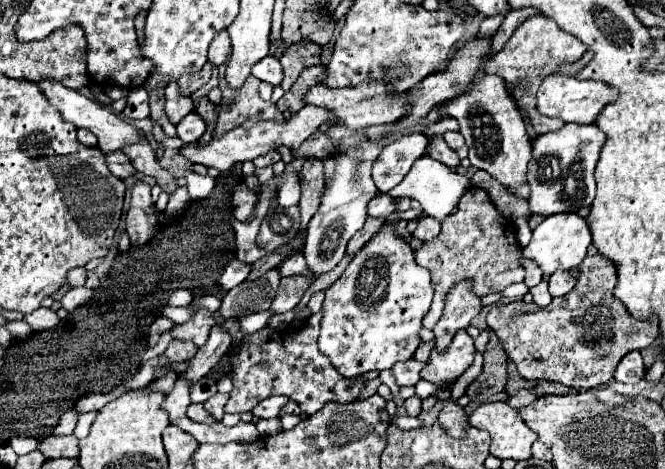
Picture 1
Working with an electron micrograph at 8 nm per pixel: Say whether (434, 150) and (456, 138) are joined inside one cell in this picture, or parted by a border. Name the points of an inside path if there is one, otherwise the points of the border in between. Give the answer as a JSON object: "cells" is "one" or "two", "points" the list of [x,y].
{"cells":"two","points":[[443,136],[445,143],[447,143],[447,145],[453,151],[455,151],[455,153],[462,160]]}

